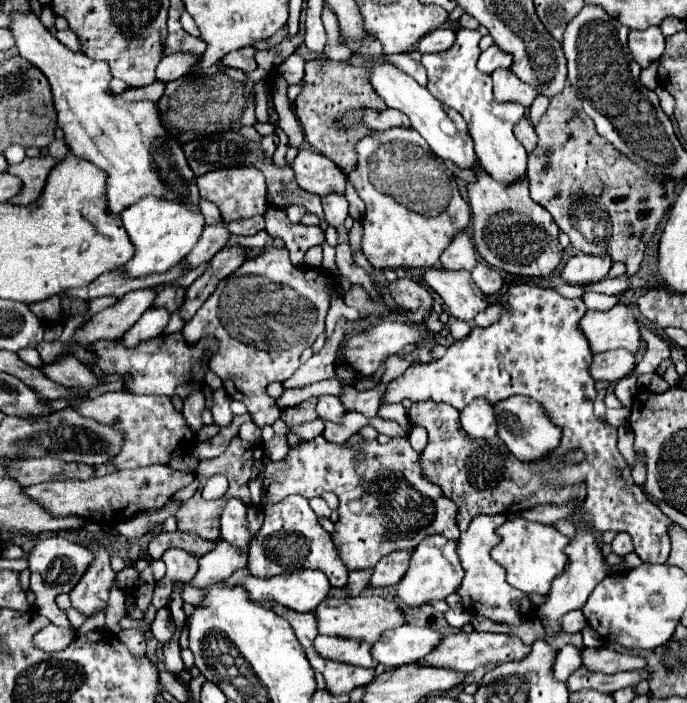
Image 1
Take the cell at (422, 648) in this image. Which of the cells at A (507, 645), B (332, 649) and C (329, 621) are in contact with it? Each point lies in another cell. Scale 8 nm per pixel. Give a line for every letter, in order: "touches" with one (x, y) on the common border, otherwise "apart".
A: touches (431, 651)
B: touches (372, 655)
C: touches (389, 629)

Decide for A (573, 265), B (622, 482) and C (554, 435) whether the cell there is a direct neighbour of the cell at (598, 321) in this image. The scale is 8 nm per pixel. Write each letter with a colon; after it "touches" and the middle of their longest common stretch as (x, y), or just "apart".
A: apart
B: touches (584, 333)
C: apart

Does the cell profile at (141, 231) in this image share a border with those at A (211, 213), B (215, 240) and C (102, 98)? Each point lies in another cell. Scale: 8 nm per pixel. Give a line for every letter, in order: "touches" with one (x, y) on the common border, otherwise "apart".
A: touches (202, 215)
B: touches (195, 243)
C: touches (160, 197)

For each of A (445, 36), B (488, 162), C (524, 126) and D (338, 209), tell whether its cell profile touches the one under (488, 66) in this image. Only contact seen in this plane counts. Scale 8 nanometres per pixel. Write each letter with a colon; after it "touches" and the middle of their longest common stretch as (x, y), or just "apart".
A: apart
B: touches (478, 68)
C: apart
D: apart

